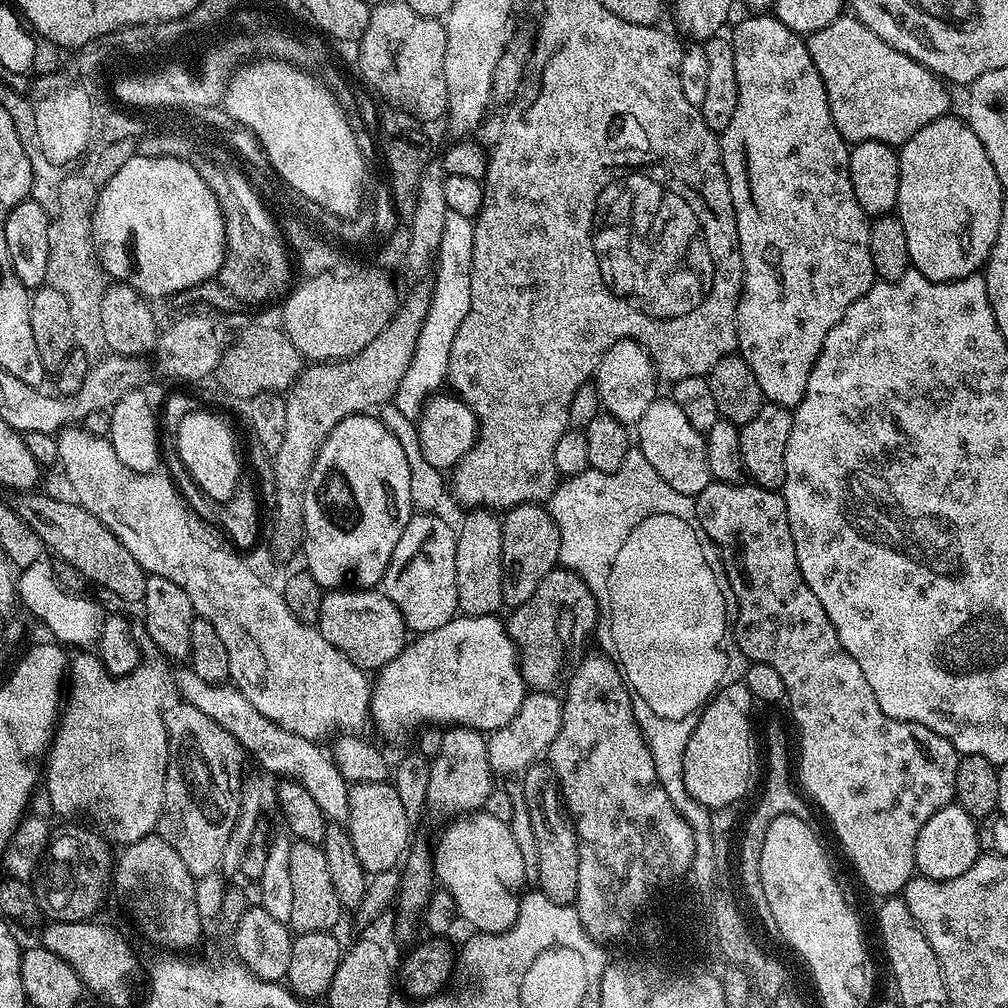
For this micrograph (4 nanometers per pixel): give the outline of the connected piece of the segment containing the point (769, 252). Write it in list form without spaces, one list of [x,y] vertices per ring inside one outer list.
[[[752,14],[730,33],[734,52],[734,78],[738,78],[738,106],[734,106],[734,118],[730,118],[730,126],[719,133],[720,157],[724,173],[730,186],[730,198],[736,211],[736,225],[740,239],[740,253],[744,263],[744,289],[740,292],[738,314],[736,315],[736,342],[739,355],[754,370],[754,378],[758,378],[758,386],[762,386],[765,401],[780,404],[786,409],[794,410],[802,402],[806,394],[806,382],[810,378],[812,363],[822,350],[822,342],[832,327],[840,321],[842,314],[858,302],[877,283],[874,266],[870,258],[870,217],[862,210],[858,198],[854,198],[854,186],[850,182],[849,141],[834,126],[834,118],[830,118],[830,106],[826,98],[826,88],[822,86],[822,78],[808,56],[805,41],[797,33],[791,32],[772,14]]]

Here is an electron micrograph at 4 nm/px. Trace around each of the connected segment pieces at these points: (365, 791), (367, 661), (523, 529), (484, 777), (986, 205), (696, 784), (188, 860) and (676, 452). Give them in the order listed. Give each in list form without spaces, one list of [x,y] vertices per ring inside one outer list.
[[[362,781],[353,783],[349,792],[349,816],[346,831],[350,842],[354,842],[354,854],[358,854],[358,862],[362,862],[365,872],[393,871],[403,861],[409,847],[408,823],[410,817],[398,798],[398,790],[392,782]]]
[[[349,587],[347,590],[325,591],[320,598],[318,627],[322,638],[326,638],[330,646],[365,670],[384,668],[386,662],[398,658],[406,643],[402,614],[380,590]]]
[[[520,504],[503,513],[502,523],[502,598],[509,609],[522,606],[538,586],[560,564],[560,539],[556,523],[547,507]]]
[[[452,726],[443,733],[442,748],[432,758],[429,770],[429,788],[427,803],[440,812],[456,812],[452,814],[472,814],[483,809],[486,798],[494,787],[494,773],[489,764],[488,741],[475,728]]]
[[[955,114],[939,116],[899,145],[898,155],[900,181],[895,211],[905,227],[911,267],[931,280],[961,280],[977,275],[987,265],[988,255],[998,238],[1002,202],[1006,199],[1006,190],[998,182],[998,174],[994,174],[994,166],[990,166],[978,134]]]
[[[725,684],[717,691],[716,695],[704,705],[698,722],[690,734],[690,742],[686,742],[686,754],[684,755],[684,781],[686,790],[702,806],[709,810],[724,808],[744,797],[744,775],[754,759],[754,746],[752,750],[752,707],[754,701],[750,690],[743,684]]]
[[[169,703],[164,710],[164,725],[168,731],[168,765],[158,835],[174,848],[190,874],[199,878],[219,869],[226,842],[230,838],[230,832],[234,830],[240,808],[240,786],[242,773],[245,771],[246,753],[229,732],[222,730],[222,726],[214,722],[214,718],[206,718],[202,710],[194,710],[194,706],[189,704],[175,703]]]
[[[657,398],[646,414],[634,426],[634,440],[638,450],[658,470],[658,474],[674,490],[693,498],[699,497],[706,485],[713,483],[712,475],[706,462],[706,446],[704,436],[694,426],[690,426],[686,413],[679,408],[678,402],[670,398]]]

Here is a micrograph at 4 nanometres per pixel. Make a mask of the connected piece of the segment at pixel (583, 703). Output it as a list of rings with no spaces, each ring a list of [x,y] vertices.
[[[611,655],[588,656],[576,669],[567,677],[568,693],[563,693],[562,703],[562,726],[558,730],[558,738],[549,746],[546,753],[546,764],[554,777],[560,794],[563,807],[570,817],[571,823],[576,830],[576,843],[578,844],[578,894],[574,905],[576,913],[582,918],[582,926],[588,931],[593,940],[599,942],[603,937],[618,936],[627,928],[628,919],[631,919],[632,912],[640,906],[641,900],[648,896],[649,888],[654,888],[665,881],[674,882],[674,877],[681,876],[686,867],[694,858],[694,834],[686,822],[686,818],[680,816],[678,810],[674,810],[674,802],[670,802],[670,794],[662,790],[662,782],[656,780],[654,770],[654,758],[650,754],[648,744],[644,741],[642,730],[636,721],[634,714],[634,696],[626,683],[624,673],[618,667],[617,661]]]

